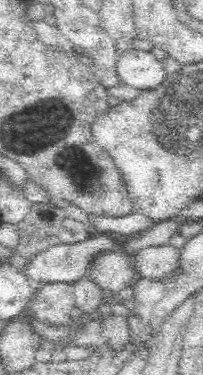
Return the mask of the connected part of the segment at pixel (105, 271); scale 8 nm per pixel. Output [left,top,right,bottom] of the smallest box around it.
[88,253,137,294]

